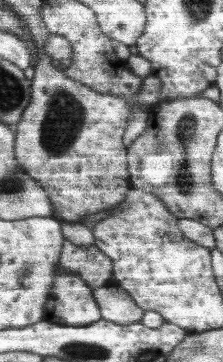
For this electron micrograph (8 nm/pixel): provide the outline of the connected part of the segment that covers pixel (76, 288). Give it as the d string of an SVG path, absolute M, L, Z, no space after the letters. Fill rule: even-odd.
M61 266L49 294L44 319L51 323L87 326L103 317L93 291L79 274L67 272Z

